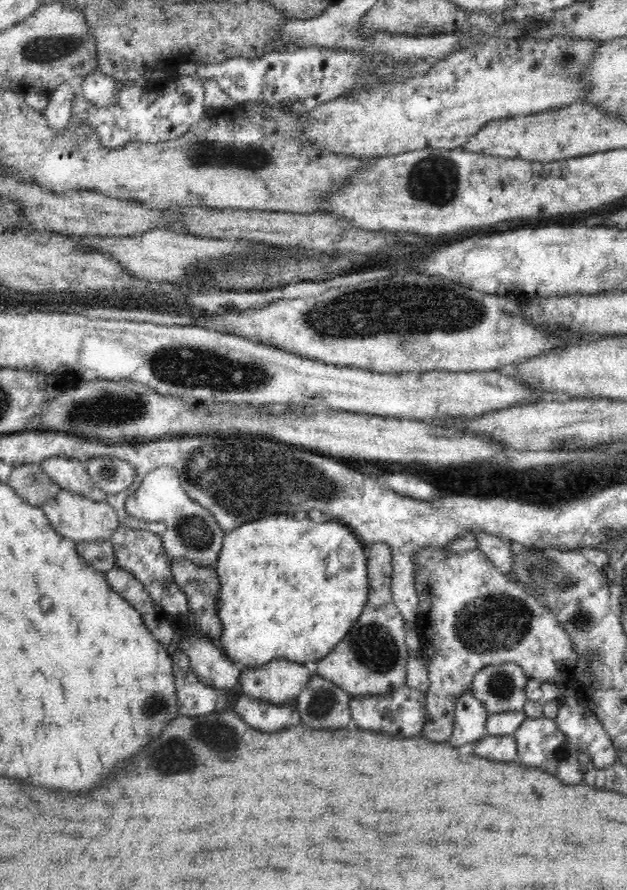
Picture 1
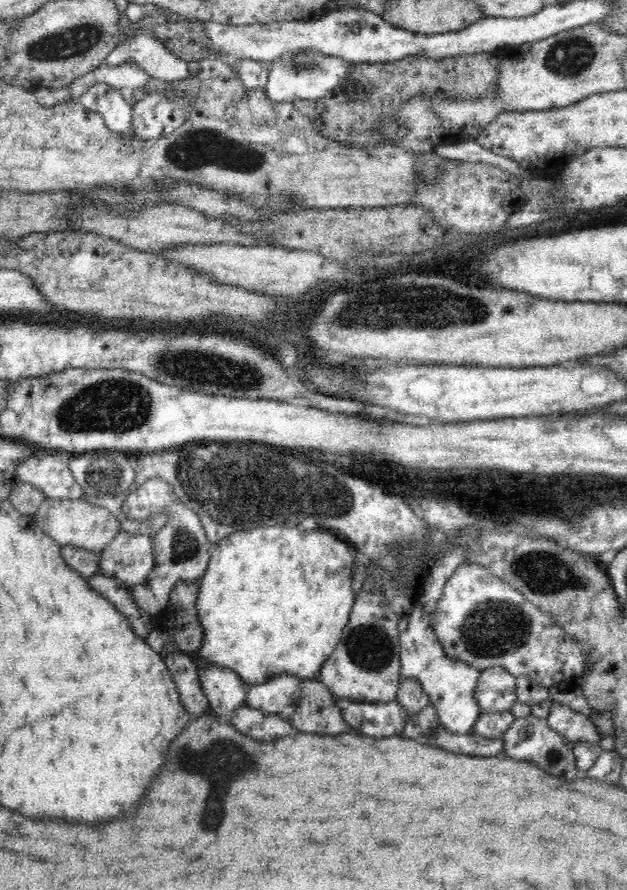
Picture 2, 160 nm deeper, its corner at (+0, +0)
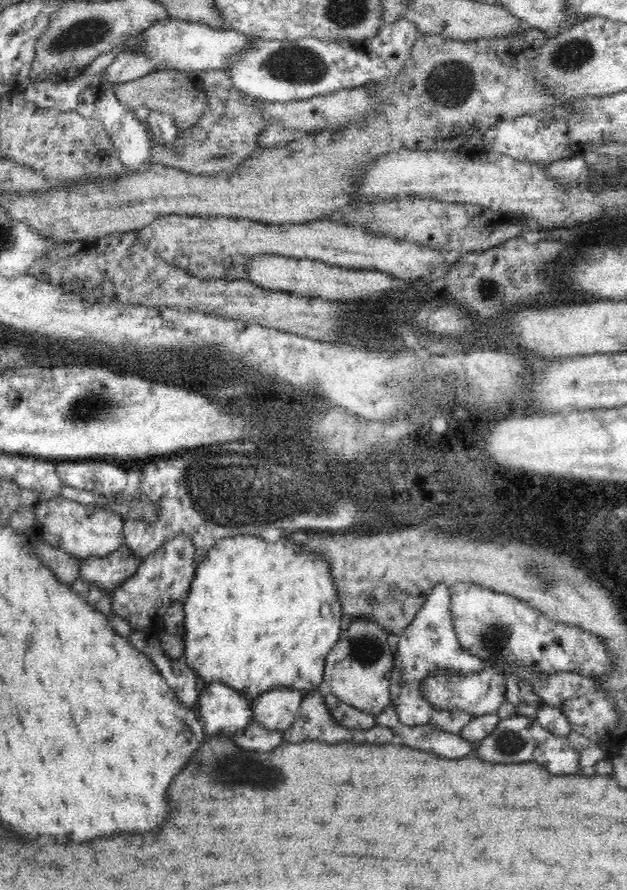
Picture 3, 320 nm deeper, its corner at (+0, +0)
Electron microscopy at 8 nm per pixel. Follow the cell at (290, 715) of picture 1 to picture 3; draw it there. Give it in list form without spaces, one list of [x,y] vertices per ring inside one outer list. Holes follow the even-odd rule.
[[[252,720],[244,730],[238,731],[231,739],[234,745],[240,746],[242,750],[270,752],[282,742],[282,734],[282,731],[270,731],[258,721]]]

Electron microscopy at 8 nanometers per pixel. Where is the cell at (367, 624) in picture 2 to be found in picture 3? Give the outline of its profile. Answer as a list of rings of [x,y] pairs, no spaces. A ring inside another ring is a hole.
[[[356,620],[349,626],[348,634],[341,636],[342,640],[328,653],[323,676],[325,690],[366,714],[378,716],[384,712],[391,705],[390,682],[394,664],[394,651],[386,643],[388,635],[376,622]]]

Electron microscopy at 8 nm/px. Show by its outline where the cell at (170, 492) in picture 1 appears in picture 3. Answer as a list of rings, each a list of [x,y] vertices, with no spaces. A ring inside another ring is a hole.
[[[176,537],[165,542],[154,554],[143,558],[130,578],[109,592],[112,612],[128,622],[133,631],[156,627],[162,622],[168,607],[187,596],[196,566],[190,537]]]

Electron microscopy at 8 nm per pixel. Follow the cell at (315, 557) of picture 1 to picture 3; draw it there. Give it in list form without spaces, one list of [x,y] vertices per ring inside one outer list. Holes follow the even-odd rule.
[[[236,535],[232,537],[220,538],[216,544],[205,554],[204,560],[199,562],[194,572],[194,580],[190,585],[187,596],[184,598],[184,657],[190,669],[200,678],[202,688],[210,684],[224,684],[236,689],[238,693],[244,695],[246,699],[254,700],[258,695],[269,690],[288,688],[304,693],[310,693],[325,688],[323,676],[328,653],[339,641],[342,626],[342,611],[340,611],[340,601],[336,599],[336,585],[330,575],[328,563],[320,555],[308,555],[302,552],[294,542],[290,540],[278,540],[274,544],[268,544],[256,535]]]

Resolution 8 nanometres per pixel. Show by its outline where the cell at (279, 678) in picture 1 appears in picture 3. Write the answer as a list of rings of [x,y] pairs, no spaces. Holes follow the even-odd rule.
[[[288,688],[269,690],[251,701],[253,720],[270,731],[288,730],[294,722],[303,697],[303,691]]]

